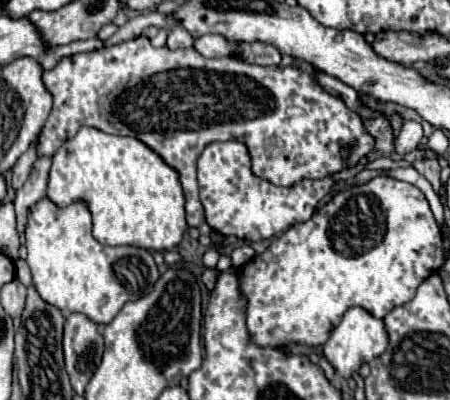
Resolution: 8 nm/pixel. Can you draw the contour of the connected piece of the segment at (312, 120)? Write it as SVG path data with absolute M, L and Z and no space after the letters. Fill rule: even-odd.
M138 36L134 40L128 40L128 42L122 42L122 44L116 44L116 46L108 46L108 48L102 48L102 50L94 50L94 52L82 52L82 54L74 54L74 56L68 56L68 58L60 58L58 64L52 68L52 70L46 70L44 72L44 84L46 88L50 90L50 94L54 96L54 106L52 106L52 112L42 128L42 134L46 134L46 146L62 146L66 140L70 140L72 136L76 136L76 132L82 128L82 126L92 126L92 128L98 128L102 132L108 132L108 134L120 134L120 136L134 136L138 140L142 140L144 144L148 144L154 152L158 152L166 164L170 164L172 168L176 168L180 172L180 182L182 182L182 188L184 188L184 196L186 196L186 220L188 220L188 226L194 226L194 228L200 228L204 224L204 206L198 198L198 182L196 182L196 160L200 156L200 152L204 150L204 146L208 146L210 142L214 140L238 140L242 144L246 144L248 148L248 154L250 154L250 160L252 160L252 174L256 176L264 176L268 182L276 184L276 186L294 186L306 178L312 178L312 180L318 180L318 178L326 178L328 174L334 174L338 170L344 170L344 168L354 168L364 156L368 156L368 152L374 148L374 138L368 134L368 130L364 128L360 116L356 112L352 112L350 108L346 108L346 104L342 102L340 96L332 96L328 94L318 82L316 82L316 72L318 68L314 68L312 64L304 62L304 60L298 60L294 58L294 64L288 66L288 68L280 68L280 66L258 66L258 64L250 64L246 60L242 60L240 56L232 54L232 56L222 56L222 58L206 58L202 56L196 48L186 48L186 50L170 50L168 46L162 46L162 48L154 48L150 44L150 40L146 36ZM344 146L350 146L350 154L346 158L340 156L340 148Z

